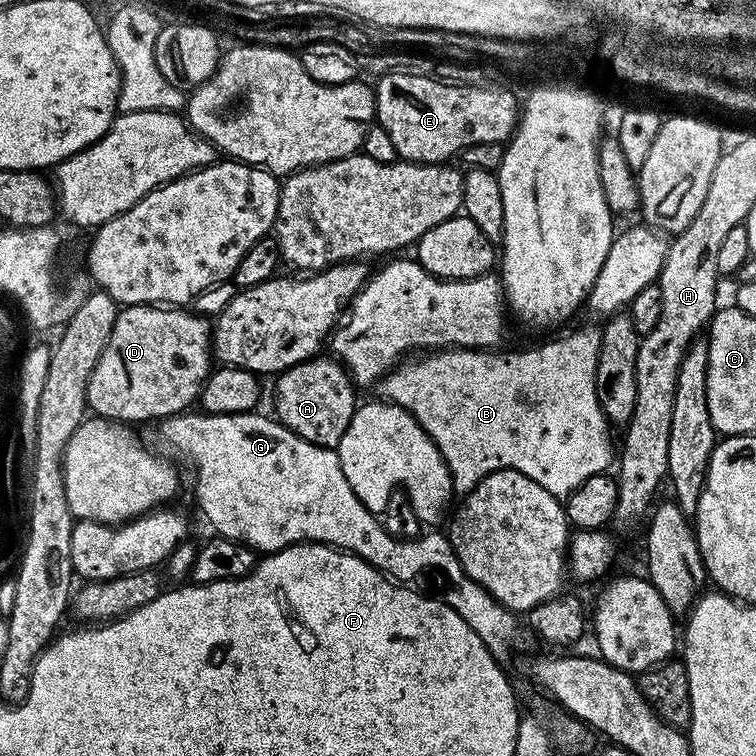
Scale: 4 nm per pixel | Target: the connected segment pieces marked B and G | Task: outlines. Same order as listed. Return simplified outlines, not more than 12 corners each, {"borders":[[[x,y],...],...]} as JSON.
{"borders":[[[599,327],[432,350],[378,385],[457,493],[566,498],[614,460]],[[259,411],[159,421],[200,512],[260,554],[351,552],[412,582],[497,661],[517,613],[447,535],[395,538],[335,447]]]}

